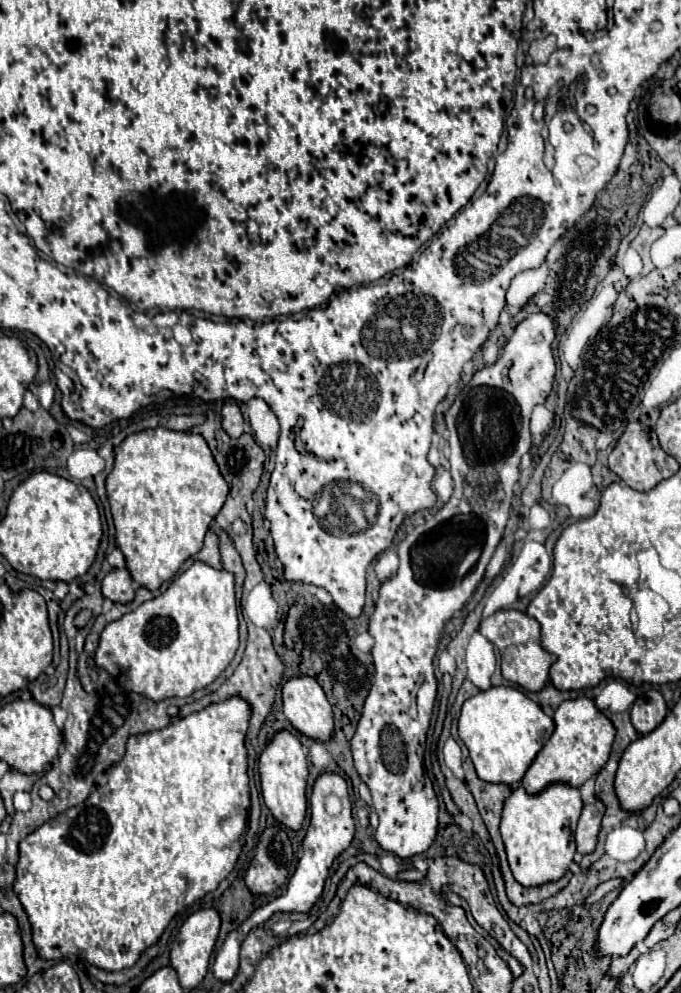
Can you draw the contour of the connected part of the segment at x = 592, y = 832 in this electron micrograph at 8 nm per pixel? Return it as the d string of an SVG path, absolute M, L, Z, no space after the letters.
M595 798L591 804L583 806L579 826L575 830L575 840L577 840L577 852L579 854L589 854L589 852L595 850L603 814L605 814L605 804L599 798Z

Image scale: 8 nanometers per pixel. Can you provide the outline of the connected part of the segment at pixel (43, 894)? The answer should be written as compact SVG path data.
M231 696L223 702L213 702L207 708L193 712L185 718L177 718L177 722L171 722L169 726L161 730L129 736L127 752L119 764L111 766L107 786L101 786L95 792L91 792L83 804L77 804L61 812L59 816L43 822L35 832L31 832L19 844L17 880L13 888L23 908L29 914L29 922L33 926L33 942L39 950L39 956L47 960L63 960L65 956L73 954L107 972L129 968L139 960L139 956L149 946L153 946L159 940L159 936L163 934L163 930L167 928L167 924L177 912L187 908L191 902L203 898L205 894L213 892L219 886L219 882L227 878L245 844L247 816L251 806L251 790L249 790L249 776L247 776L247 748L245 748L249 718L251 718L251 704L243 700L241 696Z

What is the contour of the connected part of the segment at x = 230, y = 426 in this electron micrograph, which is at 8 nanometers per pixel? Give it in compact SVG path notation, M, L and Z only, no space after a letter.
M225 402L221 414L223 414L223 430L231 438L239 438L245 432L245 420L239 406L235 402Z

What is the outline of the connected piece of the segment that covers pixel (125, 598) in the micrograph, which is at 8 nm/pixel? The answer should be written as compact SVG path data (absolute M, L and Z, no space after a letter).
M127 568L121 570L111 570L101 584L103 596L113 600L113 602L131 602L135 598L135 586L133 586L133 578L129 574Z

